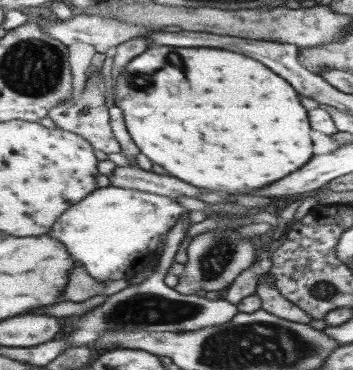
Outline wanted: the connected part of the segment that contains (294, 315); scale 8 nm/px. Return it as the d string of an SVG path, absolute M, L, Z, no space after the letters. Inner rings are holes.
M268 273L260 275L257 280L255 293L261 300L260 309L277 316L278 318L288 320L290 322L299 322L300 324L308 324L311 316L306 312L288 302L273 285L274 277Z

